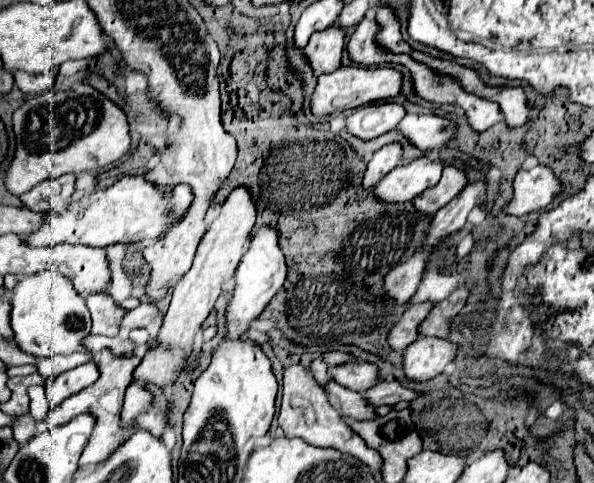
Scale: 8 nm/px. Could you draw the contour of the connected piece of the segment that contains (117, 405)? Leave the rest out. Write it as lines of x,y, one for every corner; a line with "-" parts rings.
105,348
101,354
99,354
99,360
97,360
97,366
99,366
99,380
81,390
79,394
67,398
63,404
55,406
49,414
47,414
47,424
49,426
57,426
57,424
63,424
71,418
75,418
77,414
81,412
93,412
95,418
97,418
97,424
95,424
95,430
89,438
89,446
85,448
85,454
81,456
81,464
79,466
85,466
85,464
99,464
101,460
105,460
109,456
109,452
121,444
121,434
123,434
123,428
119,426
119,414
121,414
121,406
123,406
123,394
125,394
125,388
131,384
133,380
133,370
137,366
137,354
125,354
125,356
115,356
109,348

